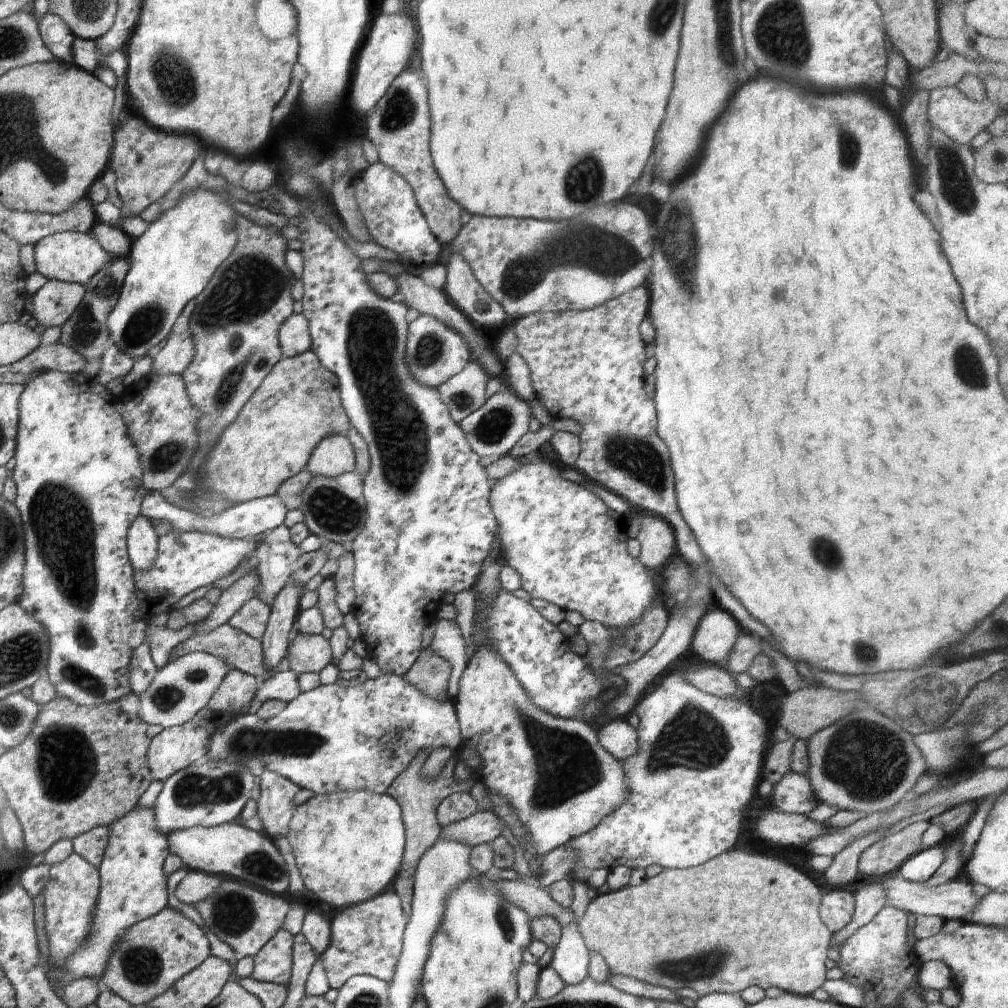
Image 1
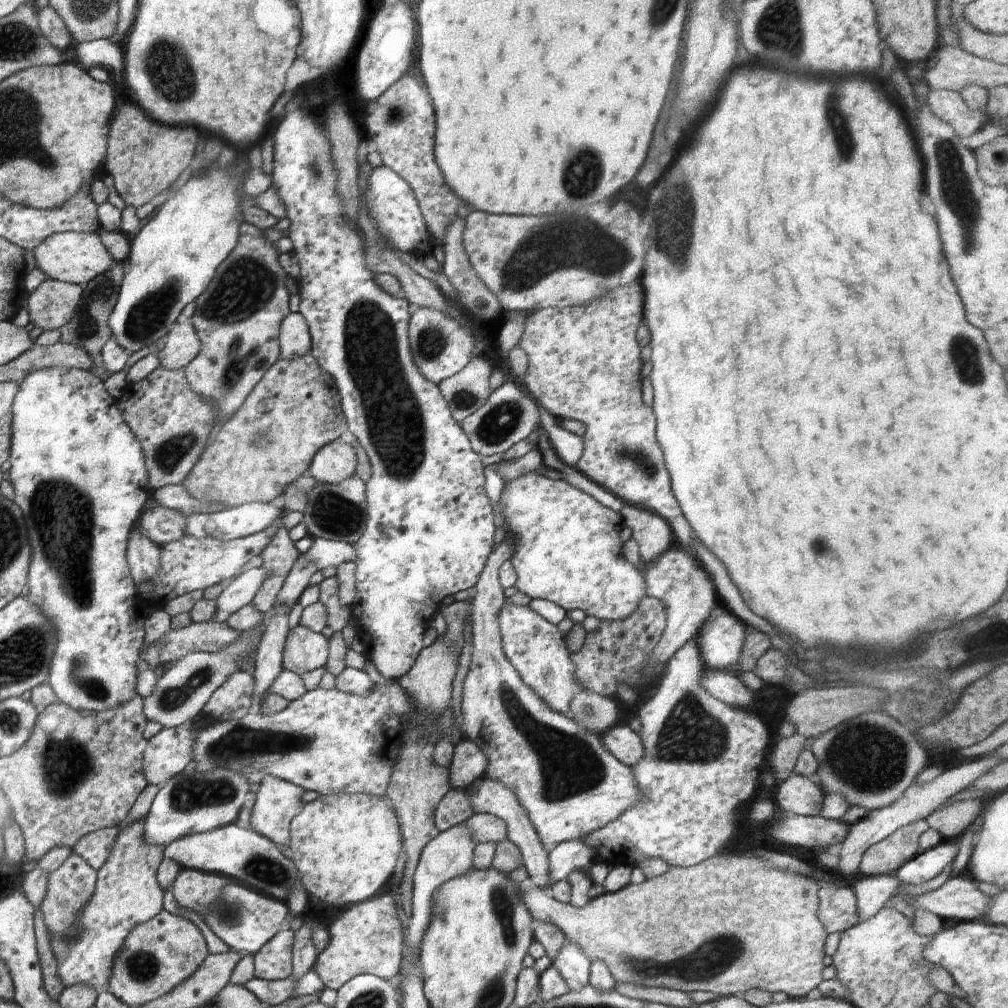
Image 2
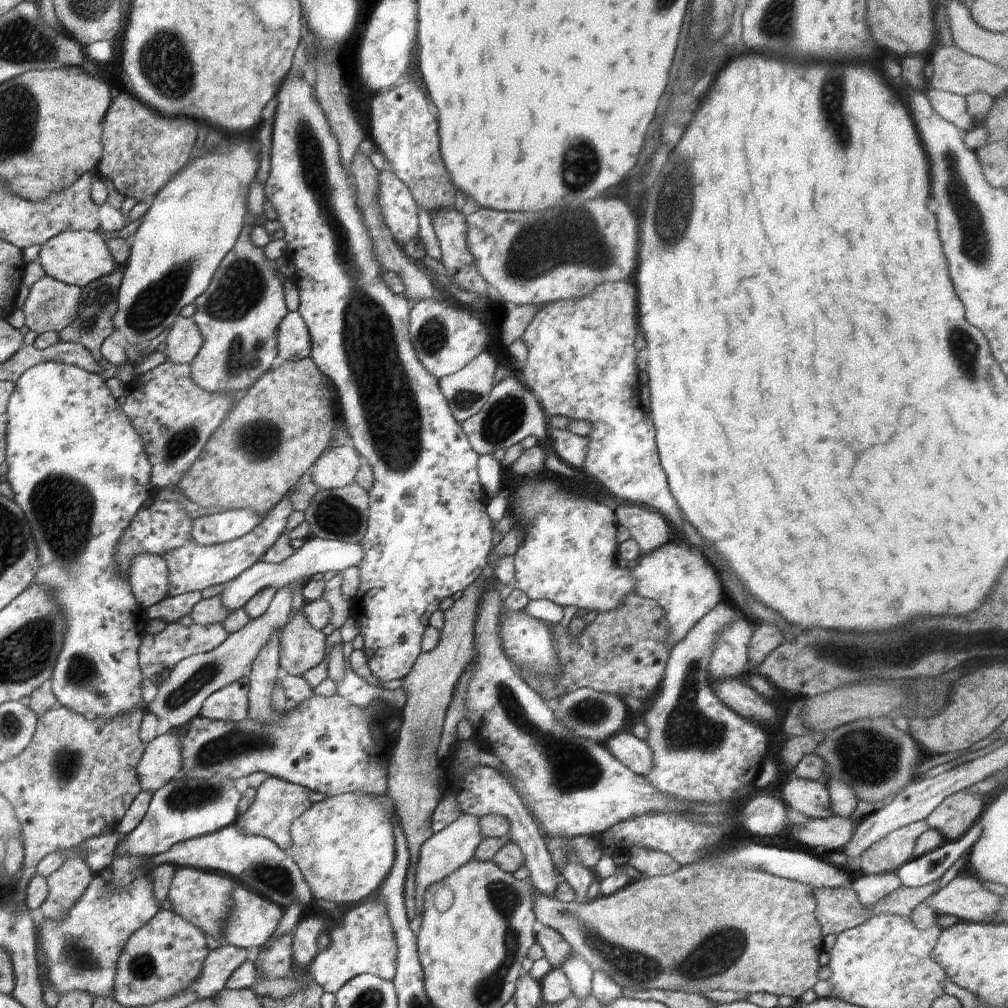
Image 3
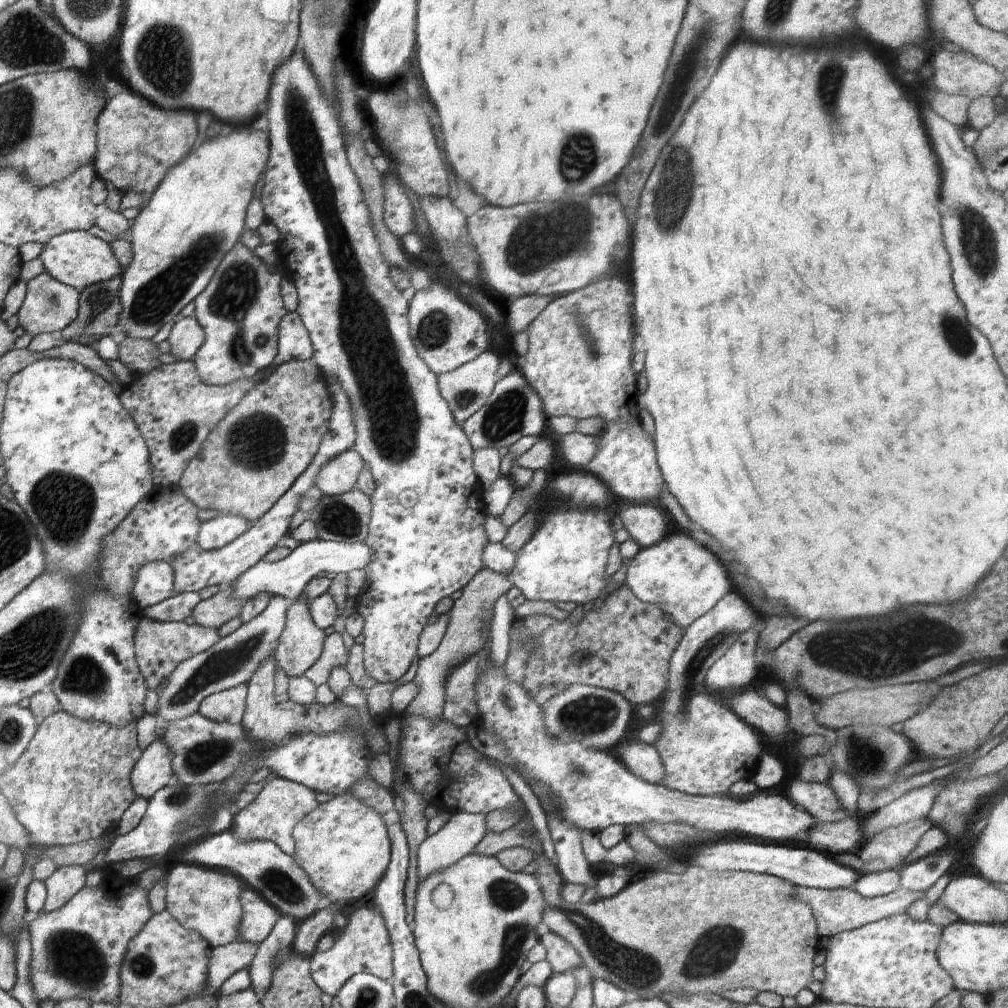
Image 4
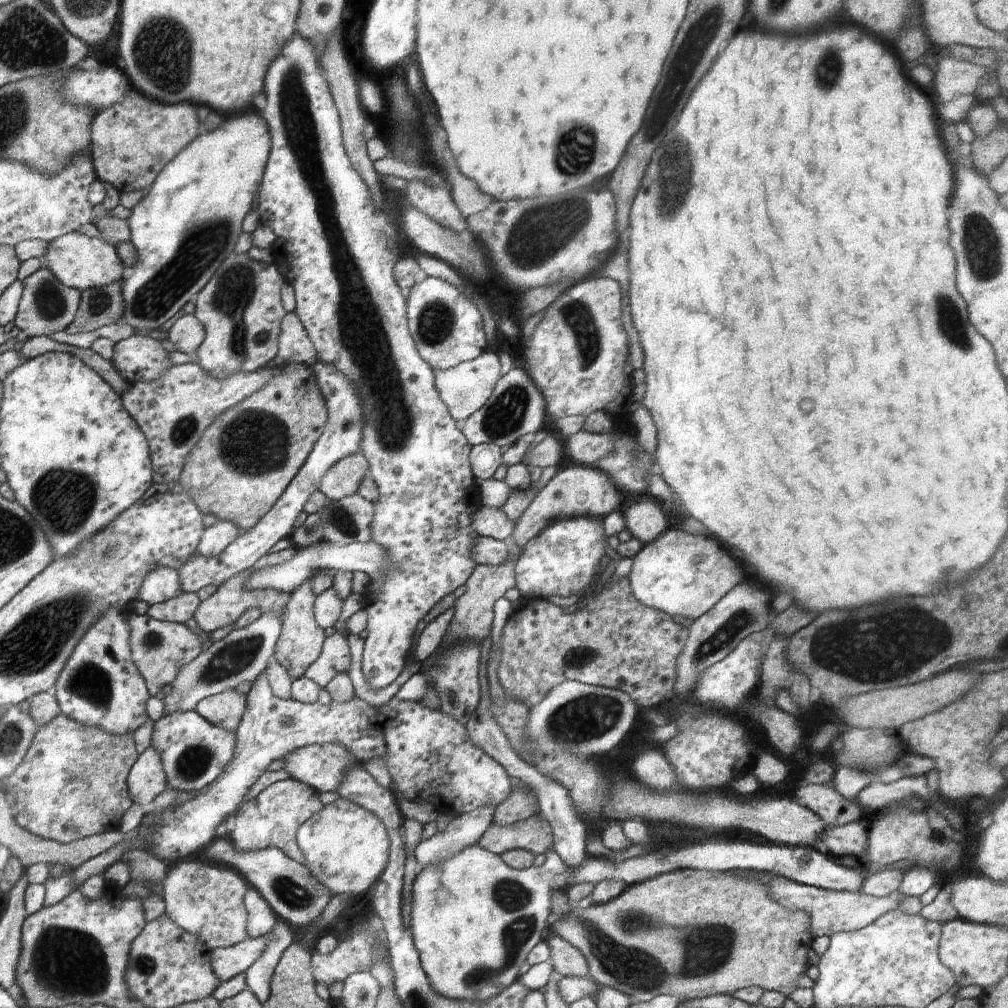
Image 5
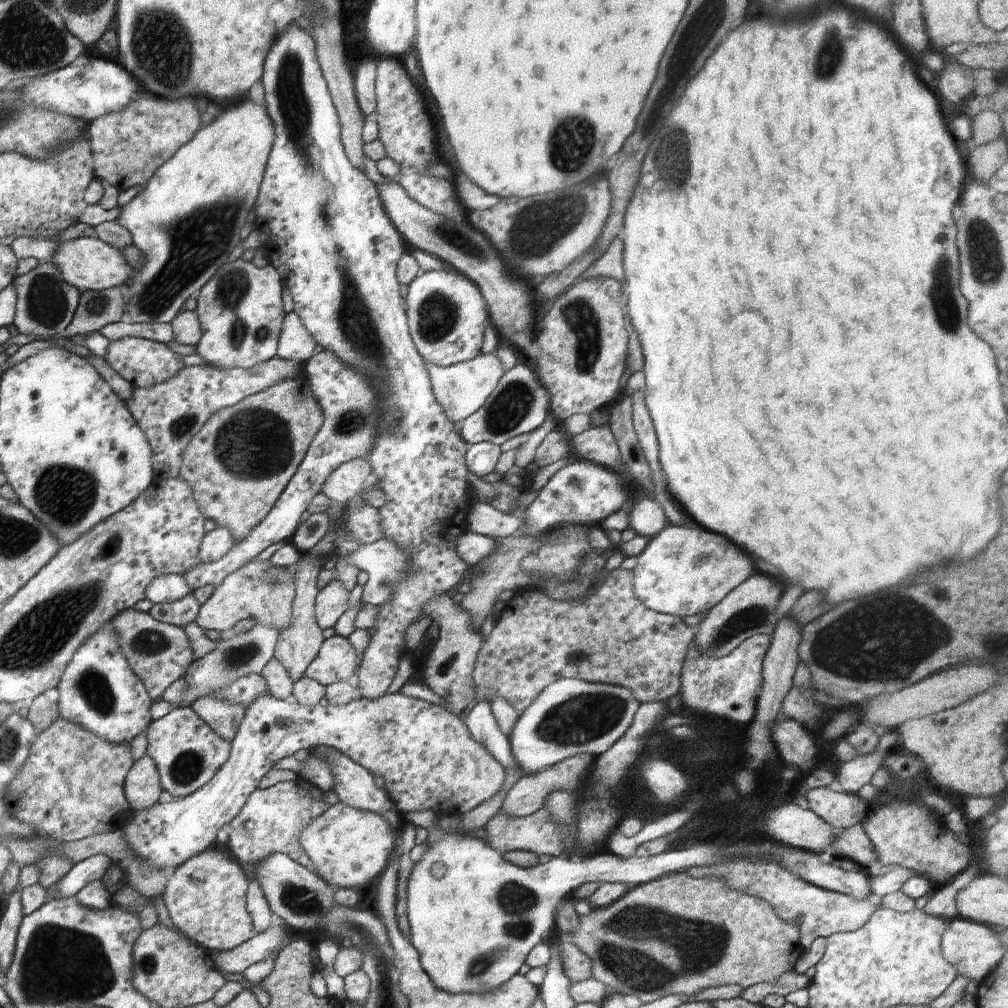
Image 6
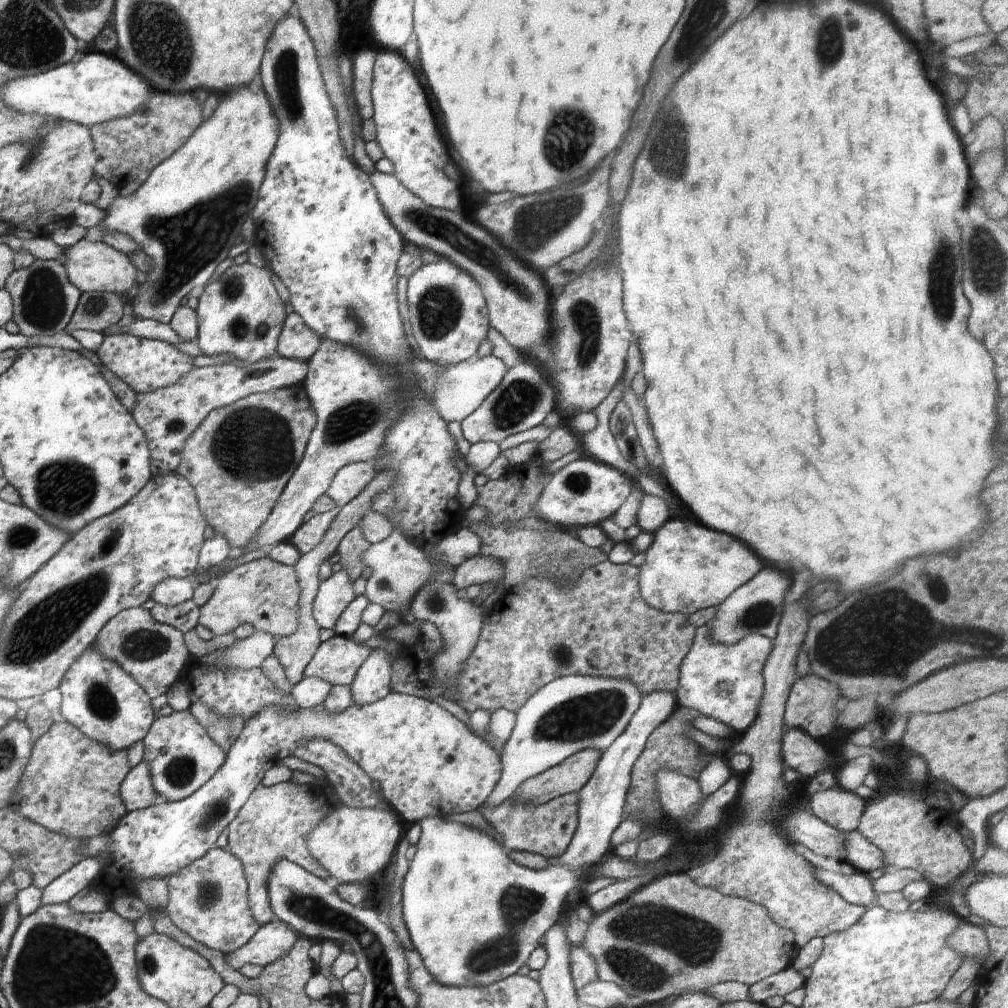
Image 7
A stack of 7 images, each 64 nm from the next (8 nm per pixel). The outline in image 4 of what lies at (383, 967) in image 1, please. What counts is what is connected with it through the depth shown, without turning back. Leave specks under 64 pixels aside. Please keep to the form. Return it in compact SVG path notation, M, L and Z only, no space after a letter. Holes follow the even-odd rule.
M358 908L348 916L343 929L334 940L332 948L317 951L309 960L315 986L322 993L334 997L352 976L359 973L372 974L381 980L390 981L393 976L393 947L381 913L370 908Z

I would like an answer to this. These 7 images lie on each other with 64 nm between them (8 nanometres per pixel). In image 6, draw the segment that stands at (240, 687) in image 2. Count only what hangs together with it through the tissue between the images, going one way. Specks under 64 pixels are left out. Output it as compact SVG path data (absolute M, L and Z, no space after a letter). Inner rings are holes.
M214 696L198 698L191 707L196 716L199 716L204 724L208 724L208 728L212 728L212 732L216 732L226 742L232 742L245 715L242 704L228 704Z

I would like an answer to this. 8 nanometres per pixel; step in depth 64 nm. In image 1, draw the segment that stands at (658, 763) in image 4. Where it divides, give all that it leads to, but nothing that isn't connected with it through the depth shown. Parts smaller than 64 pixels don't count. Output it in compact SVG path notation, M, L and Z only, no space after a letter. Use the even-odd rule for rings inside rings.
M611 719L597 728L598 740L616 760L624 762L638 752L638 736L634 727L624 720Z

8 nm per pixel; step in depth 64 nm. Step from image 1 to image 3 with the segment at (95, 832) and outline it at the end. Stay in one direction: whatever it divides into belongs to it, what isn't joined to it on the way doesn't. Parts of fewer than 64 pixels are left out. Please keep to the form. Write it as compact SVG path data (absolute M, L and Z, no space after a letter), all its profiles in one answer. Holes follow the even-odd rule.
M116 829L84 840L77 850L87 862L94 874L103 871L112 864L122 835Z

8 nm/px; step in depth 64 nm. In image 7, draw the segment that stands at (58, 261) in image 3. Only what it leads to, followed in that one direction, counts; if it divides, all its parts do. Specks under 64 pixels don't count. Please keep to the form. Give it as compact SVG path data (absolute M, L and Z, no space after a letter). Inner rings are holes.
M80 239L74 246L70 246L66 256L60 261L65 265L68 280L83 291L113 292L120 294L127 300L131 297L140 282L140 275L134 262L127 253L112 248L104 242L91 242Z

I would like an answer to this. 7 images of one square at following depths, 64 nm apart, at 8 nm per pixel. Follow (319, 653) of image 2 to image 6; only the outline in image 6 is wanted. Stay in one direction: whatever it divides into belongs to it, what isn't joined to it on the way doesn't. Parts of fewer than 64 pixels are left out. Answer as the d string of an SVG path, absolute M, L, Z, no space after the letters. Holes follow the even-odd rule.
M329 528L326 536L314 548L303 553L293 567L296 596L294 596L294 602L292 602L292 622L290 622L288 628L284 628L282 632L279 632L280 636L278 636L273 656L286 668L292 682L300 680L305 675L305 670L310 666L312 660L318 656L324 640L322 629L318 626L315 617L315 600L319 592L318 573L323 566L328 564L328 558L338 550L339 540L338 532Z

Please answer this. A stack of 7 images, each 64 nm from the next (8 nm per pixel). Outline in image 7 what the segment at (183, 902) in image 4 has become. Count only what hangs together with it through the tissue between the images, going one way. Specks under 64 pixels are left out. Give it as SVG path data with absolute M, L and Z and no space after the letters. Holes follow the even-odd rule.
M209 850L200 860L167 878L167 890L166 911L172 924L197 943L224 955L232 954L246 944L261 926L250 912L242 863L228 850Z

